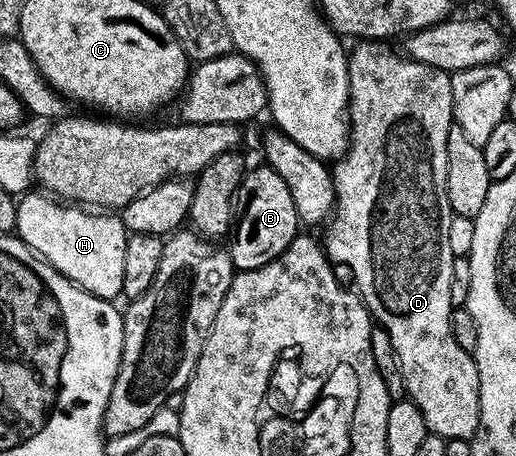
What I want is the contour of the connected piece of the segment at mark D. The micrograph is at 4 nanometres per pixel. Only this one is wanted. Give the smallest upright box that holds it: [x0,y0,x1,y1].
[323,39,481,439]

